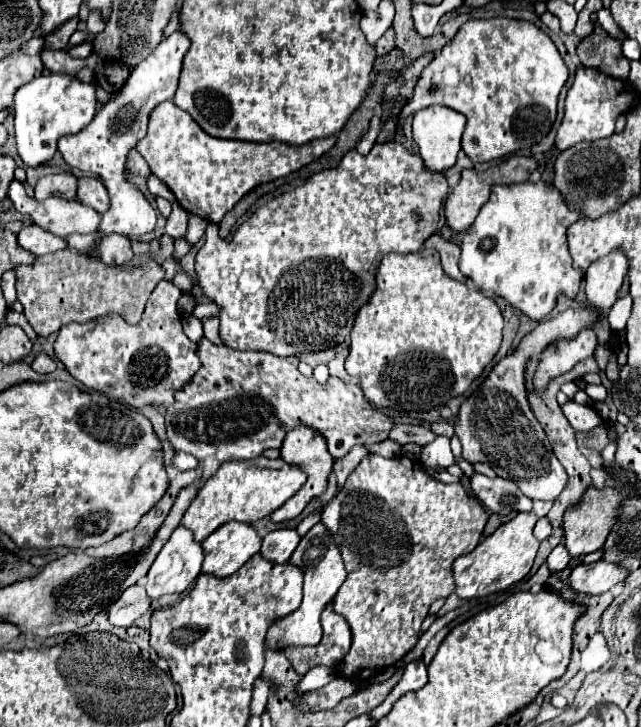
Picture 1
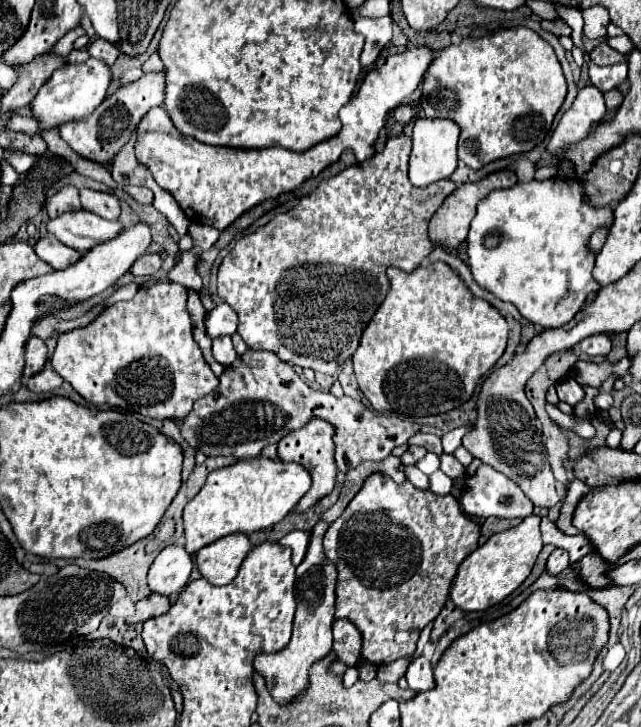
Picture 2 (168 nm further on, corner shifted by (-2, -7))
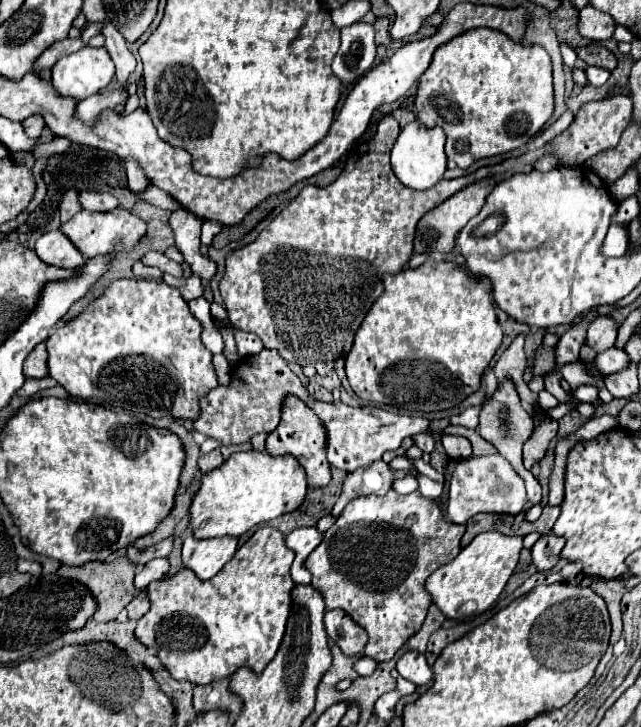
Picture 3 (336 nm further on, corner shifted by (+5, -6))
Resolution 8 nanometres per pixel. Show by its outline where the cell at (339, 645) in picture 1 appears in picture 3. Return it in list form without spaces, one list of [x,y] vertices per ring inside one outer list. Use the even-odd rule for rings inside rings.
[[[329,610],[323,618],[327,634],[333,638],[333,642],[343,650],[345,656],[357,656],[363,652],[365,642],[369,642],[365,630],[345,614],[345,610]]]

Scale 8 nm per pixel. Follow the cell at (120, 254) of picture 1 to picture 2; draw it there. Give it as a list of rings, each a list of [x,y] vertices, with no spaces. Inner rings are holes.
[[[144,253],[140,259],[136,259],[136,263],[132,263],[132,267],[128,269],[134,277],[150,277],[154,275],[158,269],[162,267],[162,259],[160,255],[152,255],[152,253]]]

